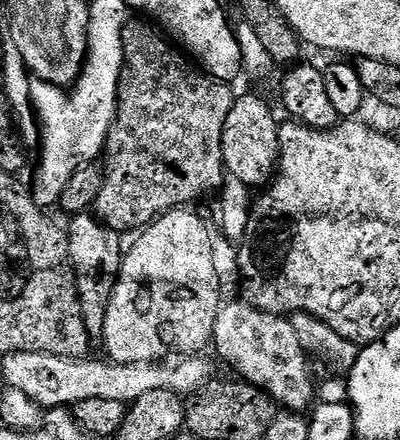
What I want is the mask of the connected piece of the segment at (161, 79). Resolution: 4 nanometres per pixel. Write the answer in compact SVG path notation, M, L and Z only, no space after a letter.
M126 20L123 27L123 68L121 69L121 78L117 88L117 118L113 121L113 126L110 127L109 134L105 140L103 150L103 172L105 178L103 179L103 187L99 187L99 195L95 199L92 208L92 212L100 221L107 227L114 229L116 233L122 235L140 231L152 221L157 220L161 214L168 213L170 209L192 206L194 204L192 201L197 201L200 197L207 196L208 193L214 192L213 194L216 194L222 188L226 177L225 164L223 163L223 123L227 123L227 115L231 111L235 100L235 93L229 90L232 88L226 82L217 81L214 77L210 77L204 69L194 64L180 48L170 44L148 20L137 20L141 21Z

